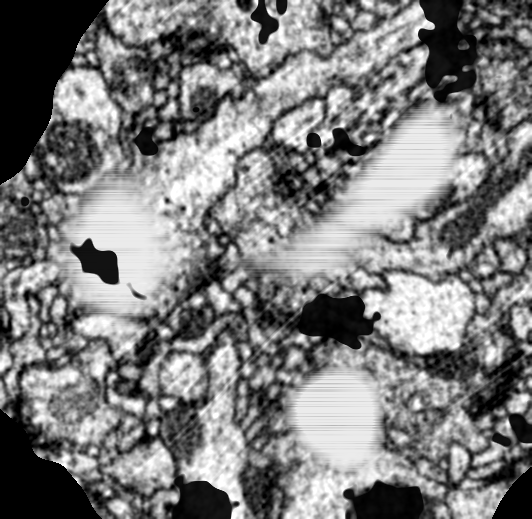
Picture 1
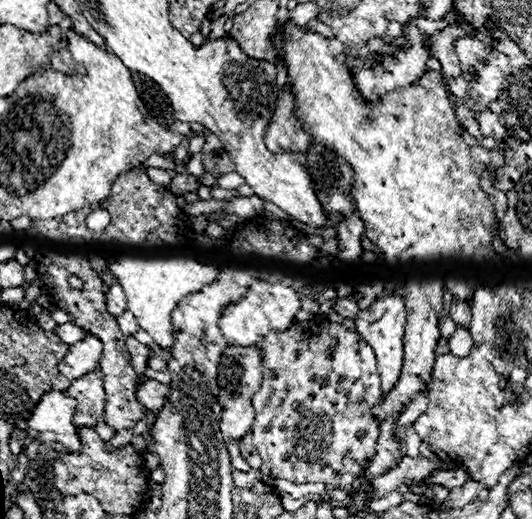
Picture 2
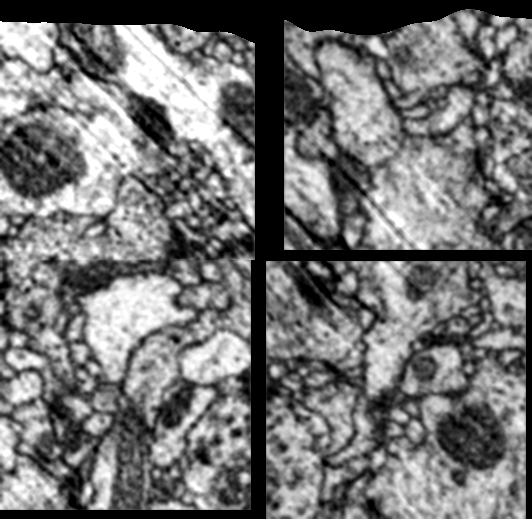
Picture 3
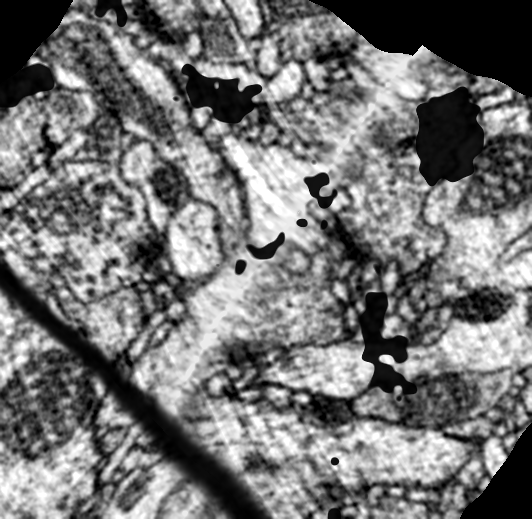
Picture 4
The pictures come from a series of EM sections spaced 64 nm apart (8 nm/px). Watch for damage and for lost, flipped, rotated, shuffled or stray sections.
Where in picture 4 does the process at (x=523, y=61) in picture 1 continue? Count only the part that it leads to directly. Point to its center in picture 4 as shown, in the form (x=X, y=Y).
(x=68, y=111)

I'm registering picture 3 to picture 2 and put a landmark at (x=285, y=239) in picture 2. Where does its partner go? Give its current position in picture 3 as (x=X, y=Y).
(x=292, y=240)

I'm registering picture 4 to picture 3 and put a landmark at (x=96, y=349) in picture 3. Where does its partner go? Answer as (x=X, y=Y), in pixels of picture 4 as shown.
(x=260, y=144)

